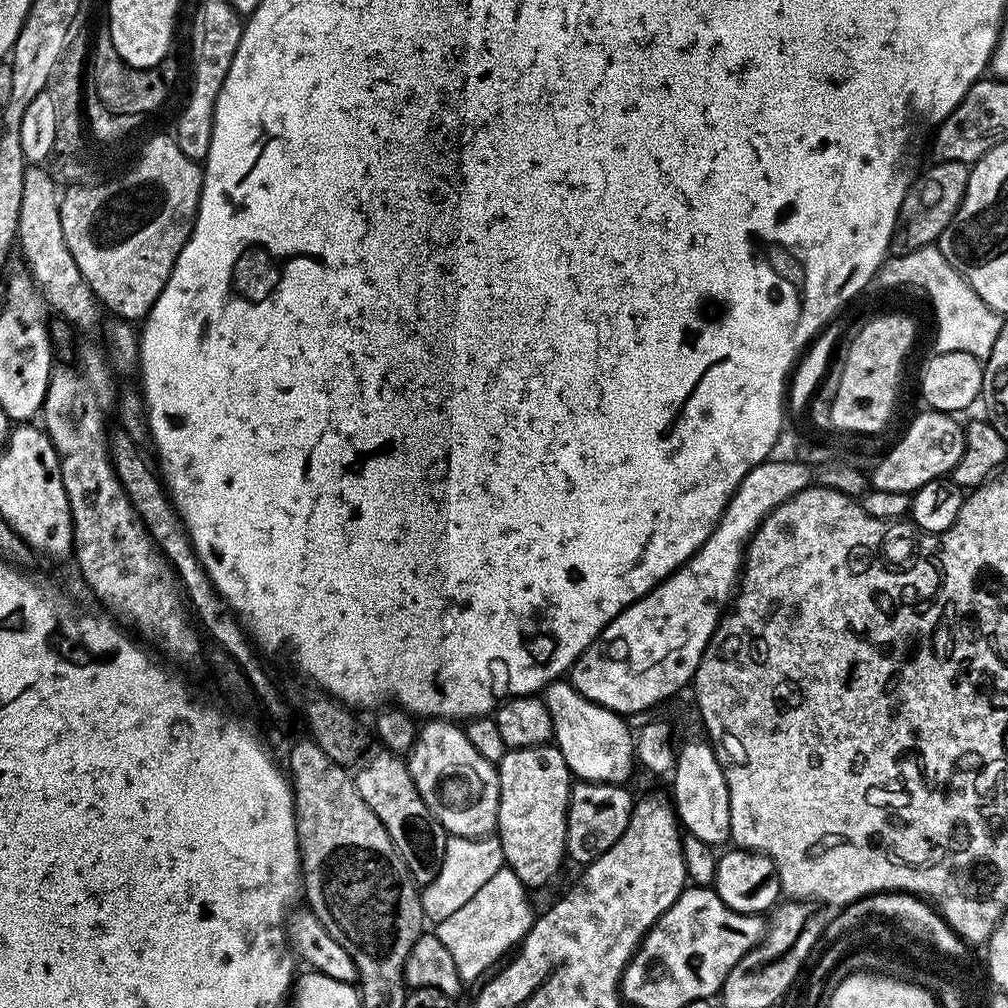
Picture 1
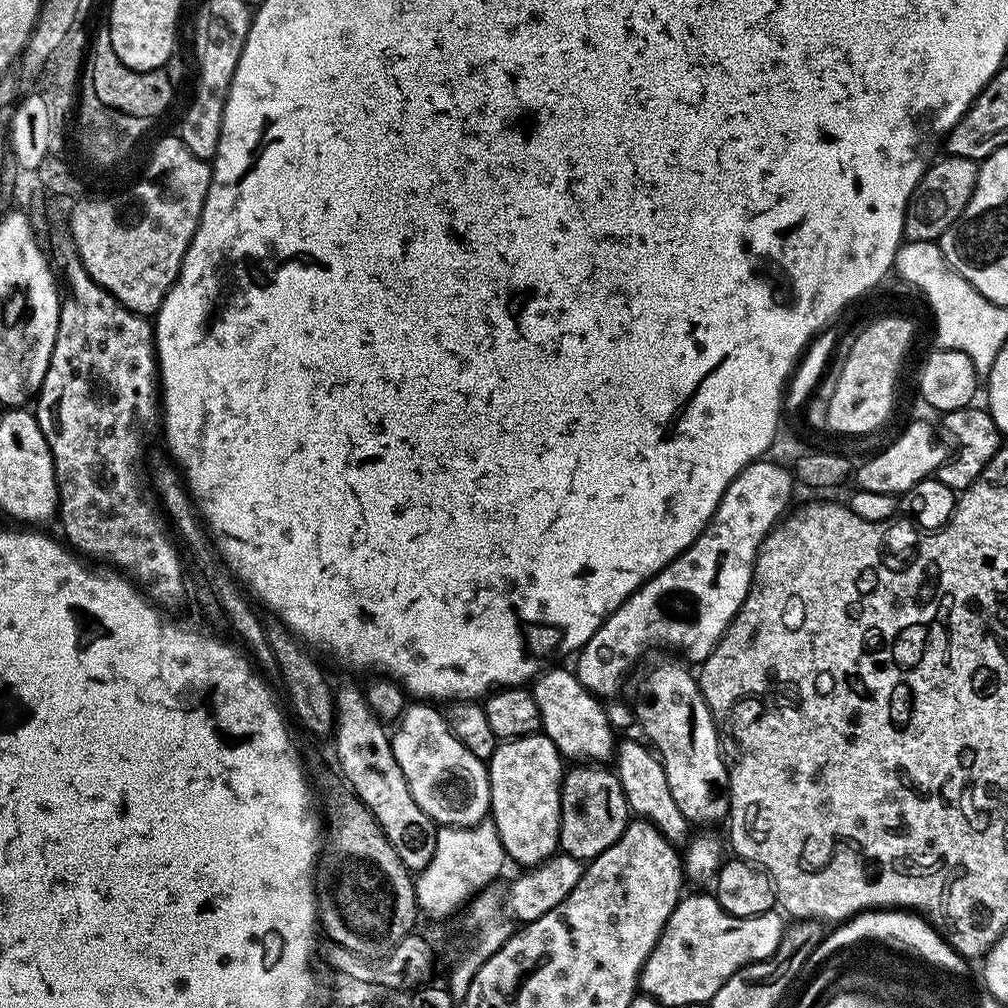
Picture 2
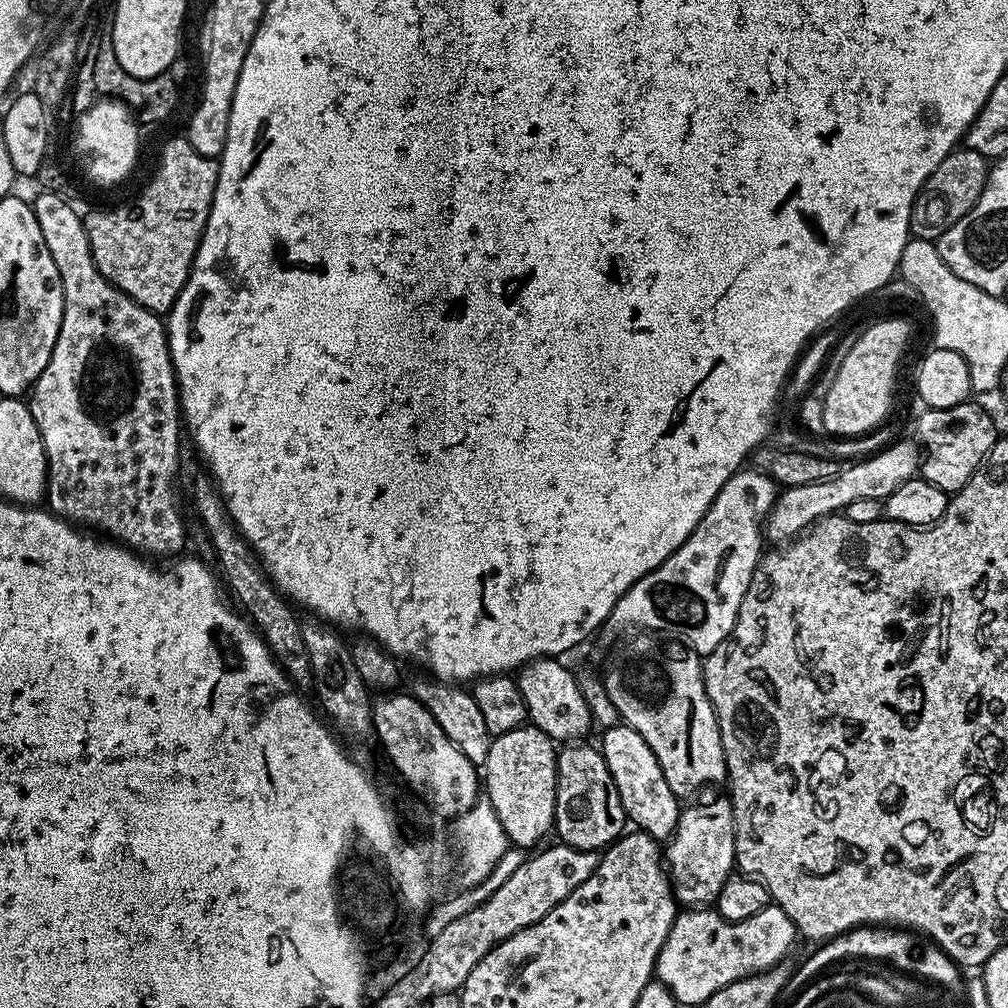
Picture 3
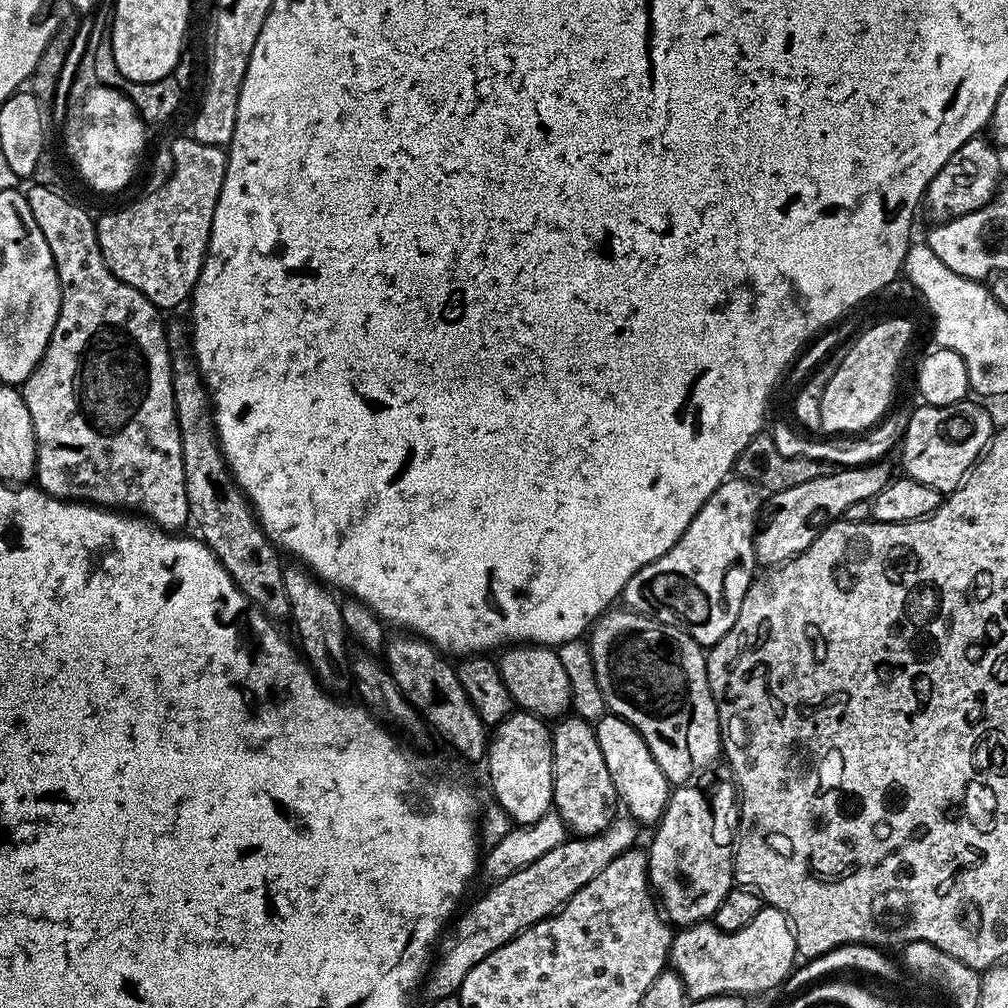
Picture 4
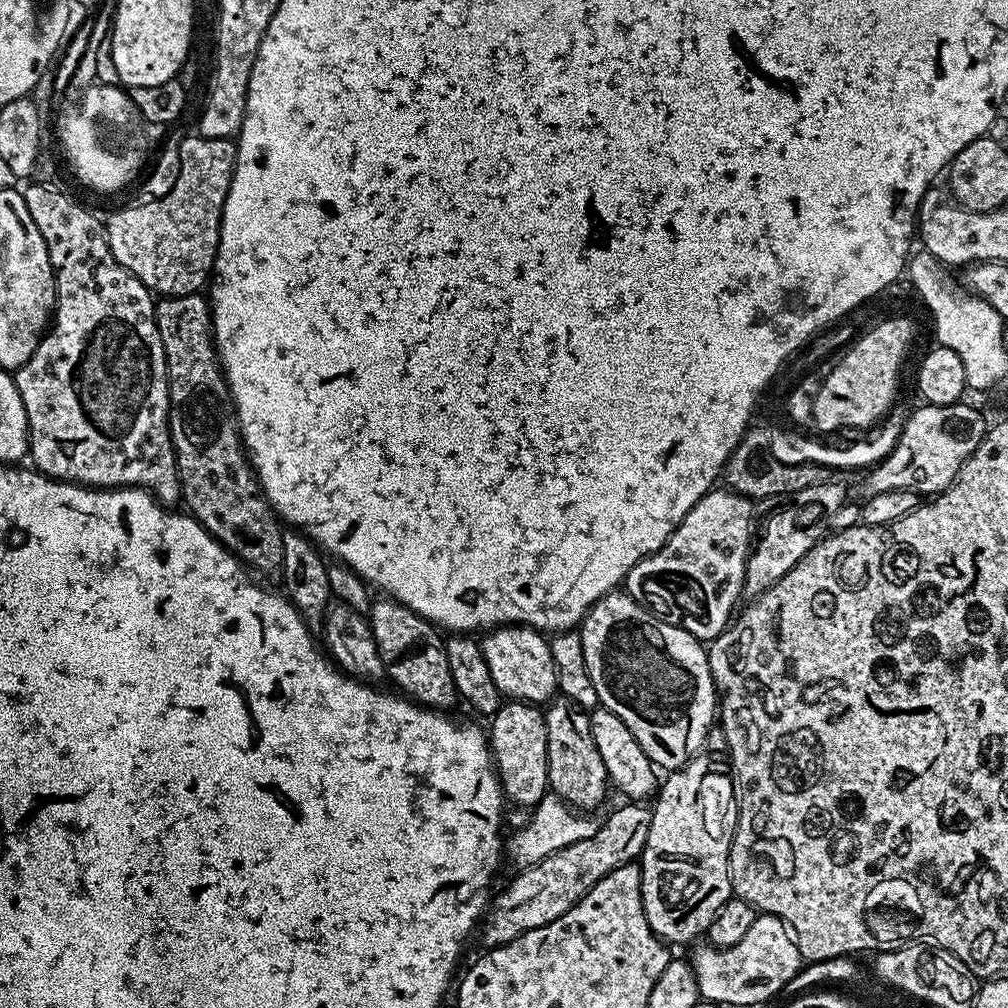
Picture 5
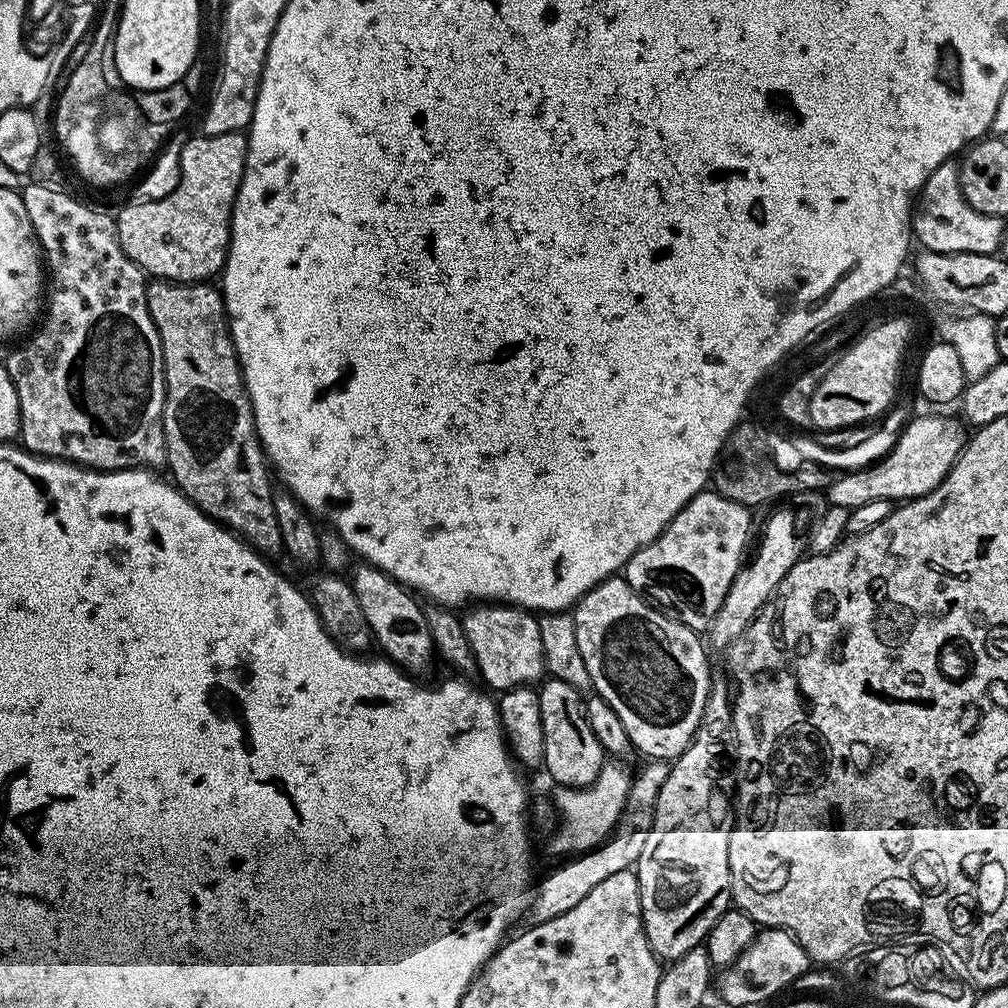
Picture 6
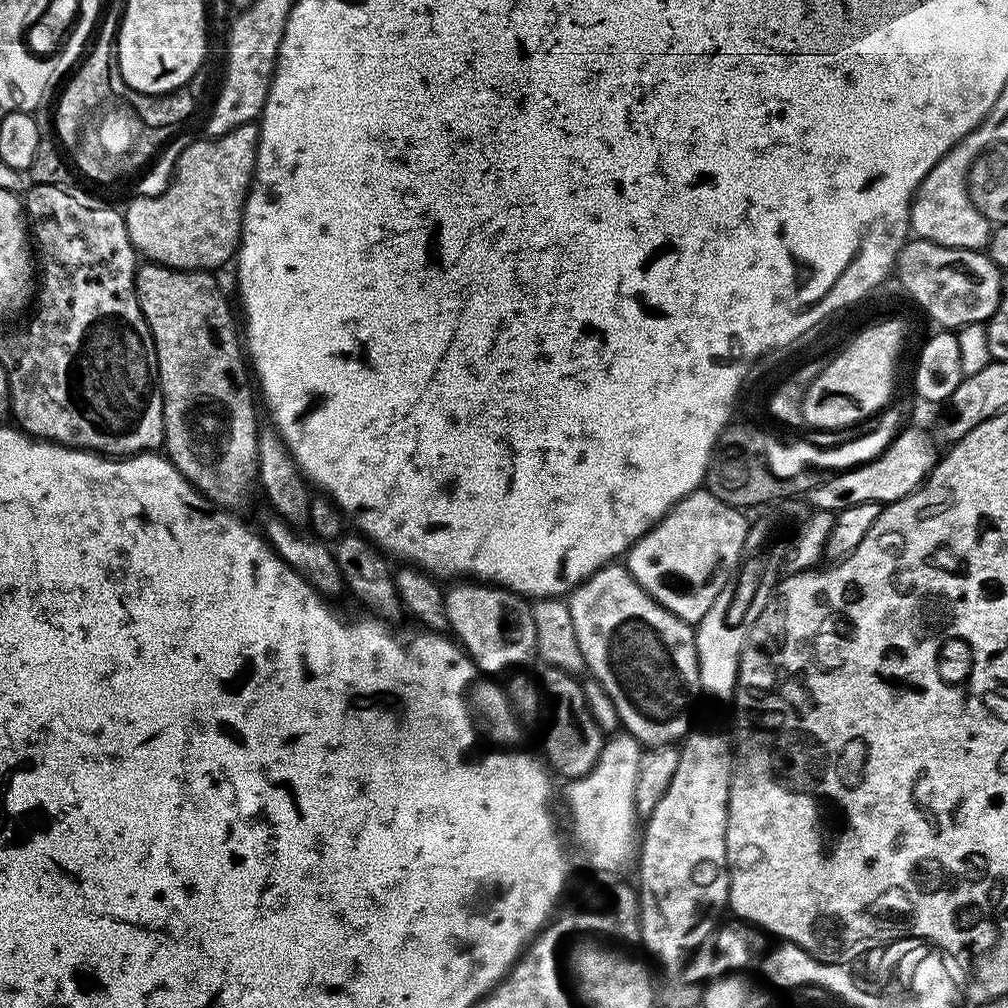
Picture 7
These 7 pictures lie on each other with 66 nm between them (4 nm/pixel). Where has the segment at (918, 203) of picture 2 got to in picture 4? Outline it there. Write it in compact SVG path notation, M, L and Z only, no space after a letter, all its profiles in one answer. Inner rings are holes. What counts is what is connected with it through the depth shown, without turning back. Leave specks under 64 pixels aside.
M984 138L968 140L958 146L958 150L954 150L946 166L942 166L938 174L934 174L928 184L928 191L924 193L922 204L925 209L928 207L928 216L932 222L956 220L974 210L982 210L982 206L992 201L1002 179L1000 156L995 151L997 149Z

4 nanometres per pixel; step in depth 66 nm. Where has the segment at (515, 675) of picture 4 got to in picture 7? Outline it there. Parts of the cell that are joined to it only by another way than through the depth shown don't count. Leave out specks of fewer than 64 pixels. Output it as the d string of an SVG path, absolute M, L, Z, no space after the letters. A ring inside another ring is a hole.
M456 582L452 589L444 592L444 605L448 615L448 628L461 648L471 656L479 671L485 674L520 670L528 659L537 655L534 614L532 605L519 592L501 588L491 582Z

